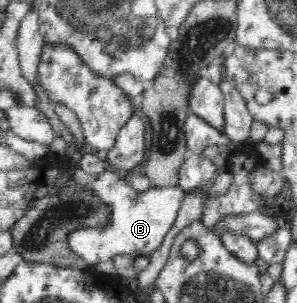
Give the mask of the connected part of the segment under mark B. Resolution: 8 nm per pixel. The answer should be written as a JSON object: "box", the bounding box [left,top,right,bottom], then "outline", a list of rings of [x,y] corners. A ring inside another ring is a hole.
{"box":[71,169,183,269],"outline":[[[112,169],[104,171],[99,176],[91,177],[83,170],[73,172],[73,177],[78,184],[90,186],[106,202],[113,204],[114,224],[105,231],[78,231],[71,238],[71,247],[89,266],[93,269],[101,262],[107,262],[113,258],[117,252],[129,252],[134,258],[137,256],[149,256],[153,250],[157,250],[163,243],[165,236],[173,226],[177,212],[181,206],[183,198],[182,190],[177,186],[175,188],[157,189],[135,194],[131,187],[127,187],[125,182],[119,179],[119,172]]]}

